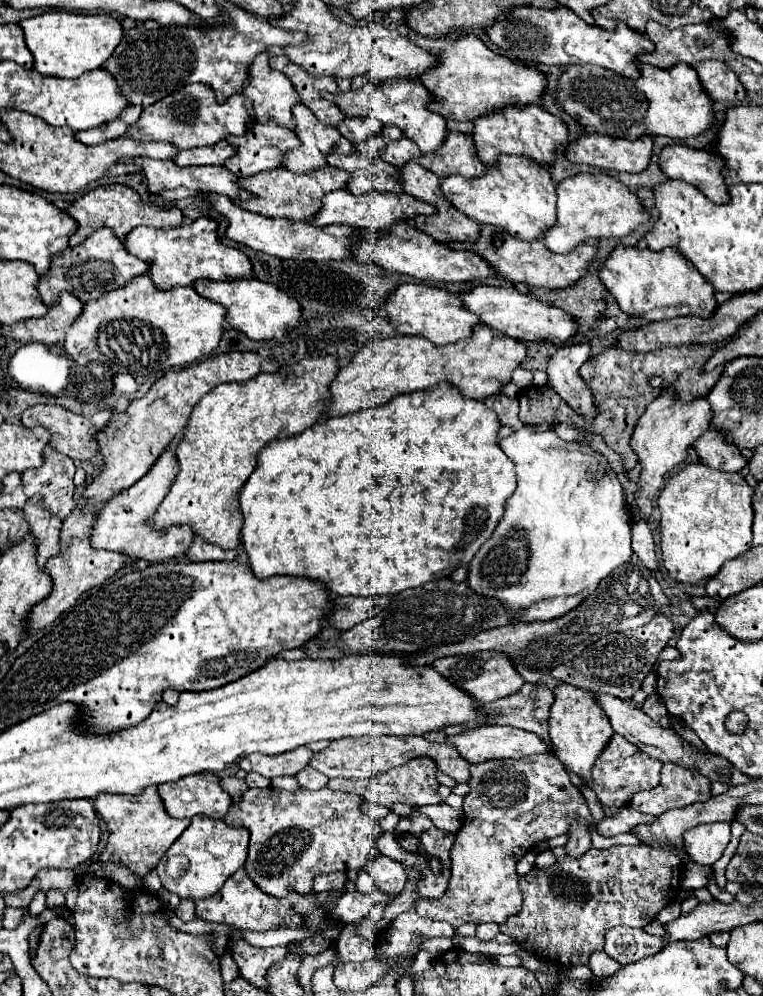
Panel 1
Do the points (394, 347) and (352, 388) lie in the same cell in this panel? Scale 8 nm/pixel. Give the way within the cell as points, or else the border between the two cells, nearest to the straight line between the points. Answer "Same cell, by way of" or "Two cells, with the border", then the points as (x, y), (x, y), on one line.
Same cell, by way of (354, 383)

